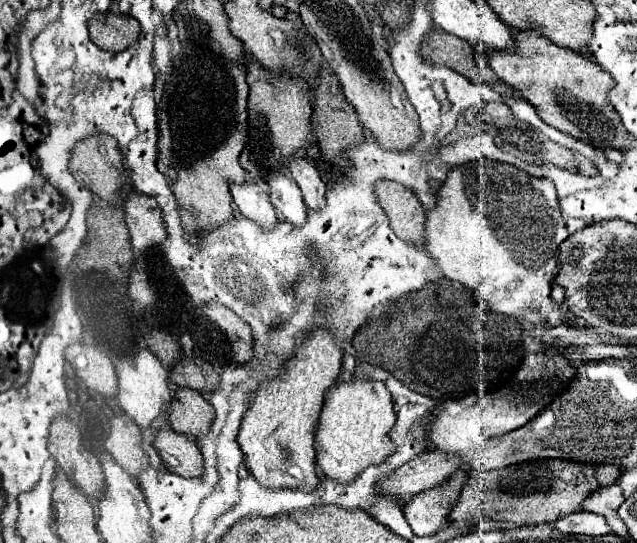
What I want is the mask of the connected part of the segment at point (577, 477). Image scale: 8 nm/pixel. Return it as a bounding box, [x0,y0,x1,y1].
[447,459,621,527]

